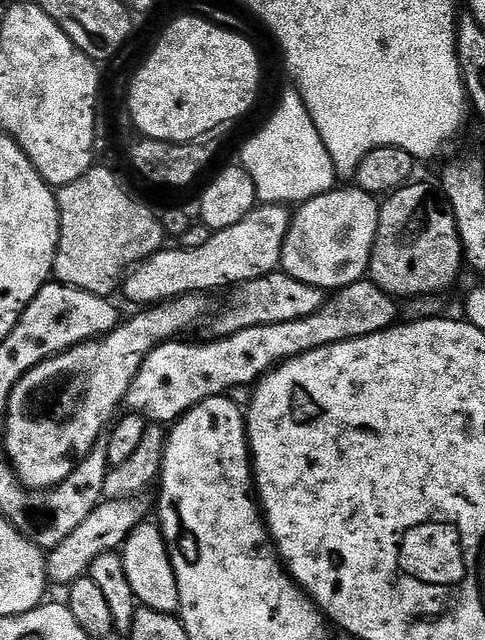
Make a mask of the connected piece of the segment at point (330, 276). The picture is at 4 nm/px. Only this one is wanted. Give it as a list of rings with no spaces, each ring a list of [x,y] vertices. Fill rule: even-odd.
[[[350,185],[340,191],[315,197],[309,203],[300,204],[301,211],[292,216],[291,226],[285,238],[283,252],[284,274],[310,285],[316,285],[326,293],[333,293],[346,283],[359,283],[366,278],[369,258],[373,252],[373,233],[379,225],[380,210],[375,209],[374,196],[365,194]]]

